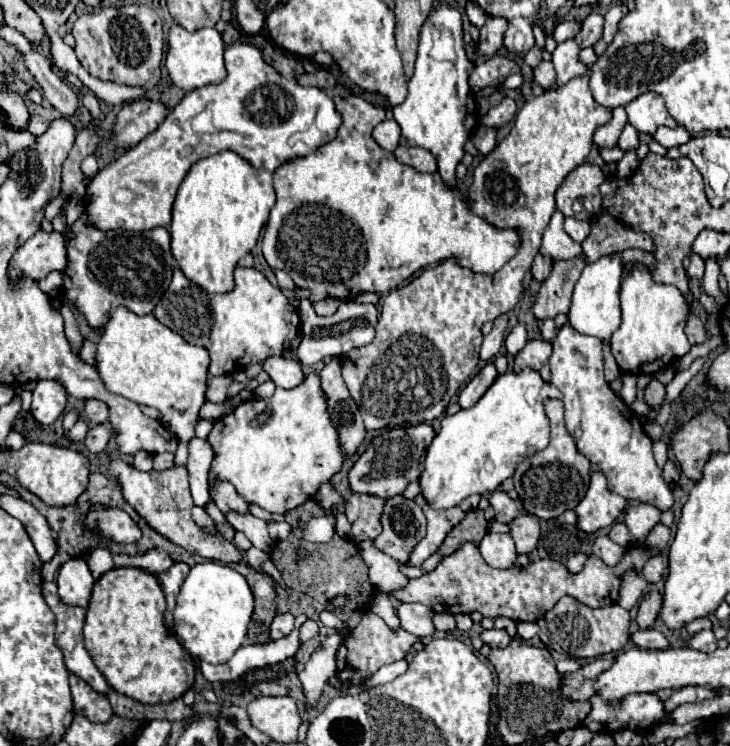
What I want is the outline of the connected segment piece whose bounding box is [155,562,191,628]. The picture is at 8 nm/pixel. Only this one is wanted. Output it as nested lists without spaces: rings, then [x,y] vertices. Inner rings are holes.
[[[173,562],[173,566],[169,570],[155,574],[161,584],[161,590],[165,592],[165,598],[167,598],[167,620],[165,620],[167,628],[173,626],[173,610],[175,610],[177,594],[181,590],[181,584],[183,584],[185,576],[189,574],[189,570],[191,570],[189,564]]]

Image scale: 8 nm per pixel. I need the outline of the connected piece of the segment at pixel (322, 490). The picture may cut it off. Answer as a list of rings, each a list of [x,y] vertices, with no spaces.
[[[325,482],[325,484],[321,484],[319,486],[319,490],[317,490],[317,494],[313,496],[315,498],[315,502],[323,508],[323,510],[331,510],[331,506],[333,504],[337,504],[339,500],[341,500],[341,496],[339,496],[339,492],[333,488],[333,484],[331,482]]]

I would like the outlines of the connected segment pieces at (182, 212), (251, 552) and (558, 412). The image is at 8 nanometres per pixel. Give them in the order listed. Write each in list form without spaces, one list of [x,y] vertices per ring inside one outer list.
[[[223,150],[219,154],[201,158],[197,164],[193,164],[183,184],[179,186],[179,192],[173,204],[173,222],[169,226],[173,258],[177,260],[183,274],[207,292],[225,294],[233,290],[233,270],[237,262],[245,254],[249,254],[251,248],[257,244],[257,238],[261,234],[261,228],[269,220],[269,212],[273,204],[275,204],[273,174],[265,172],[265,168],[251,166],[237,152]]]
[[[251,546],[251,548],[245,552],[245,556],[247,556],[247,564],[249,564],[251,568],[259,568],[259,566],[263,566],[263,562],[269,560],[269,554],[267,554],[265,550],[255,548],[255,546]]]
[[[545,400],[545,412],[551,420],[551,442],[545,450],[525,458],[517,472],[513,474],[515,490],[525,506],[525,510],[541,520],[559,518],[565,510],[573,510],[585,496],[589,488],[591,464],[589,460],[577,450],[573,436],[565,428],[563,420],[563,402],[561,400]]]

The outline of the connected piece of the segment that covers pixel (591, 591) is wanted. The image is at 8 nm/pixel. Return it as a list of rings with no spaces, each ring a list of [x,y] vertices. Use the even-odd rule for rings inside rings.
[[[463,544],[455,554],[447,556],[433,572],[423,574],[417,580],[409,580],[409,584],[403,590],[395,590],[393,596],[401,602],[421,602],[433,612],[469,614],[477,610],[493,620],[499,616],[507,616],[515,622],[537,622],[563,596],[573,596],[591,608],[615,604],[621,588],[621,576],[625,572],[641,574],[643,564],[651,556],[659,556],[659,550],[649,548],[645,544],[629,544],[617,566],[607,566],[601,558],[589,556],[583,570],[577,574],[571,574],[565,564],[551,558],[535,560],[525,568],[495,570],[483,560],[475,544]]]

